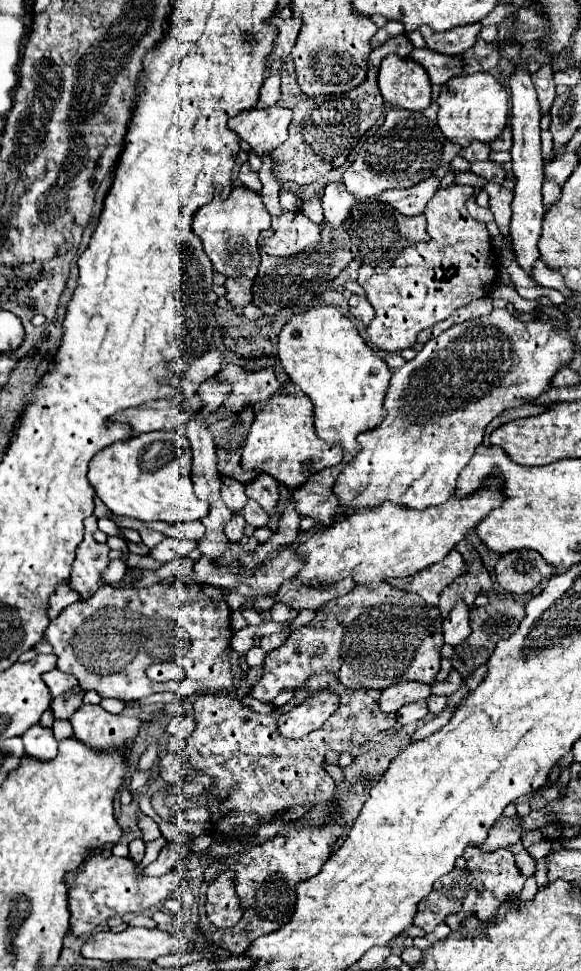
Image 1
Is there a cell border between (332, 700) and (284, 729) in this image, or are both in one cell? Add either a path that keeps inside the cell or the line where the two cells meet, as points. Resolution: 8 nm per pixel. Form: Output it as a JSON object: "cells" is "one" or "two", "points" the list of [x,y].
{"cells":"one","points":[[322,709]]}

